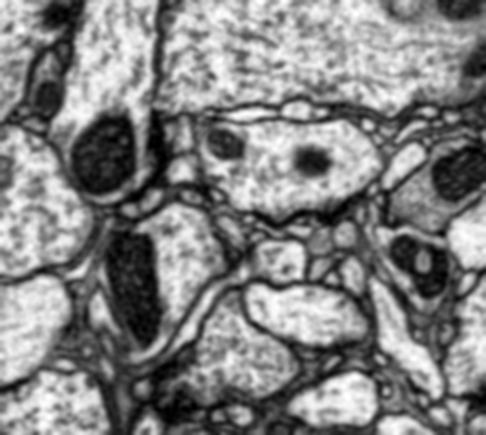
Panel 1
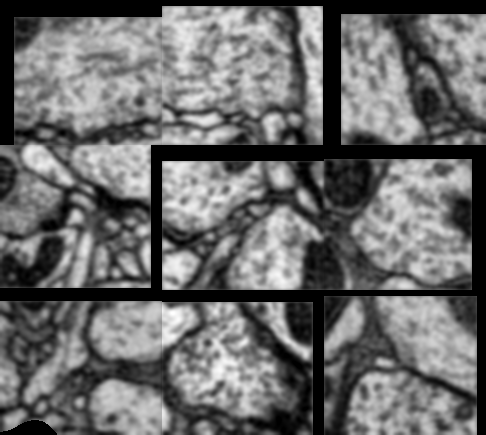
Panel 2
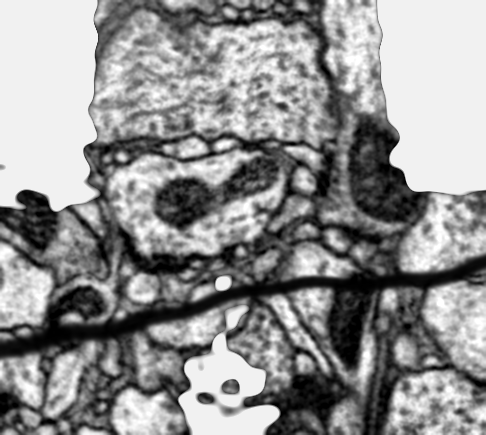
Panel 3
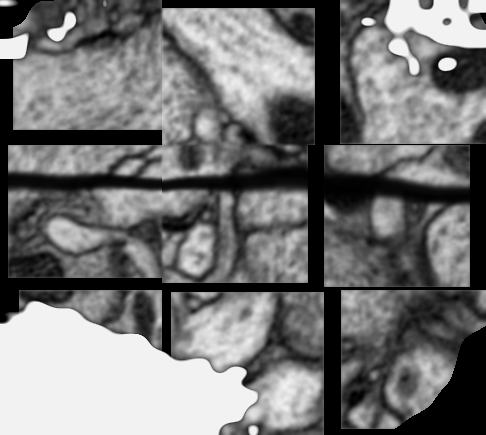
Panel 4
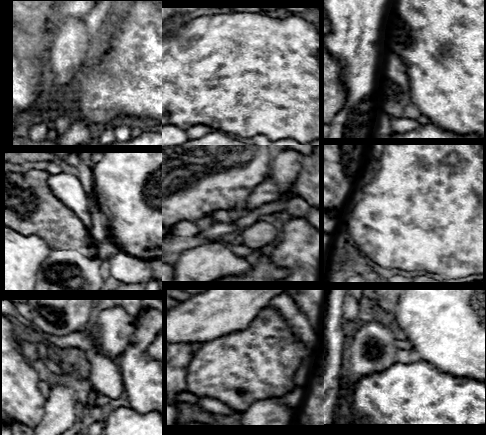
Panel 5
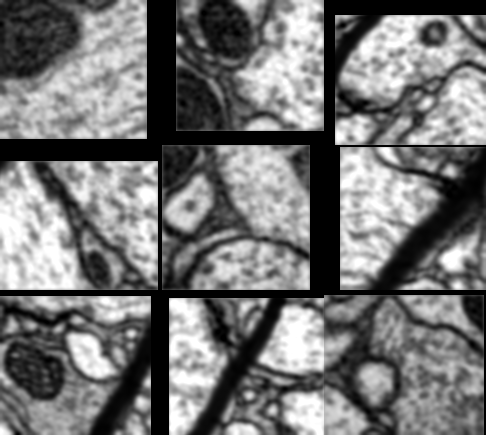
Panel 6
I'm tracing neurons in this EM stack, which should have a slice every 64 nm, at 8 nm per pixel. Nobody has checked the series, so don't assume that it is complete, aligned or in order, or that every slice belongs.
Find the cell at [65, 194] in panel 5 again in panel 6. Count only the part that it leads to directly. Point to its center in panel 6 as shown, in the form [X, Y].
[88, 354]

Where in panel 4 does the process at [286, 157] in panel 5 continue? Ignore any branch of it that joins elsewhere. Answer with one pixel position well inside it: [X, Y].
[208, 127]

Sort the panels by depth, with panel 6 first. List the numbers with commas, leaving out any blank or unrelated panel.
6, 4, 2, 1, 3, 5

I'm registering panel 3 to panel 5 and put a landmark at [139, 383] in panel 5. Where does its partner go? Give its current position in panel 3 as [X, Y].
[143, 362]

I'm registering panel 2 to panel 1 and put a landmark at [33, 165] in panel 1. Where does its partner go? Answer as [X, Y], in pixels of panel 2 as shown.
[410, 171]

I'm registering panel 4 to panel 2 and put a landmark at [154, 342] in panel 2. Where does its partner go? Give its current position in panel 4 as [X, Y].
[251, 332]

